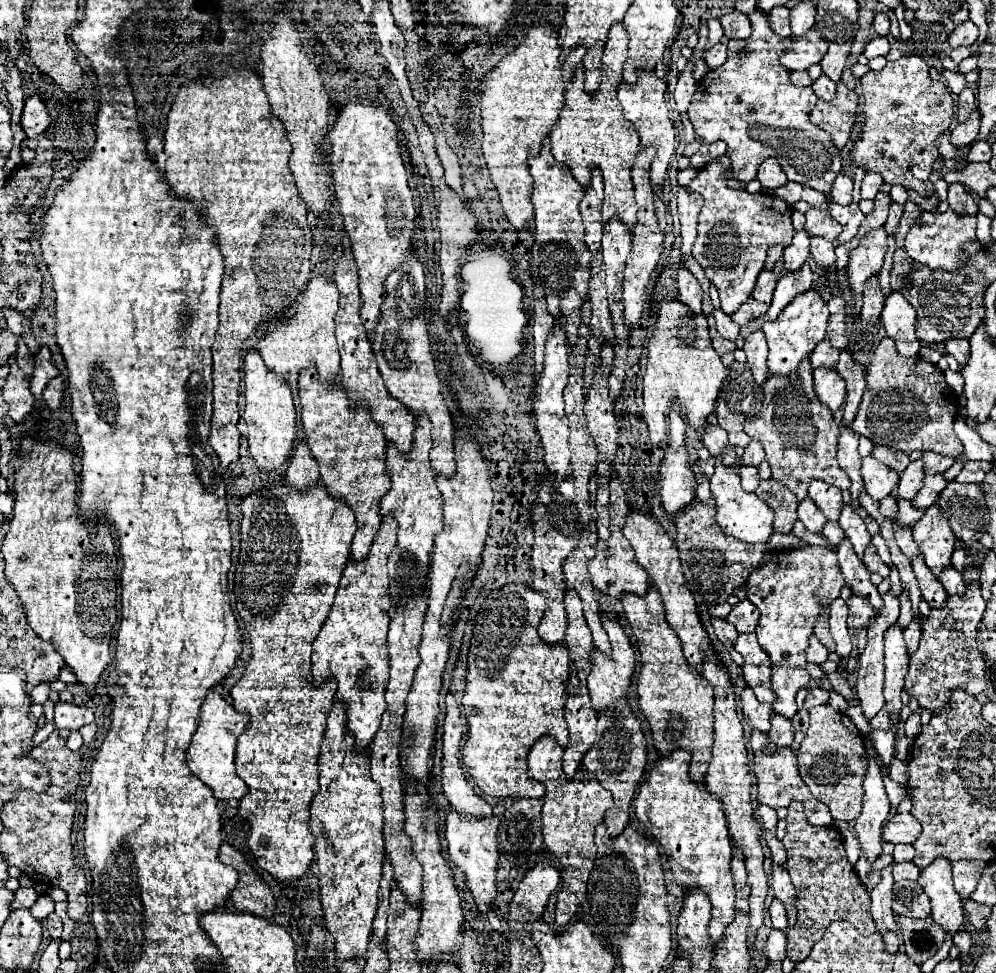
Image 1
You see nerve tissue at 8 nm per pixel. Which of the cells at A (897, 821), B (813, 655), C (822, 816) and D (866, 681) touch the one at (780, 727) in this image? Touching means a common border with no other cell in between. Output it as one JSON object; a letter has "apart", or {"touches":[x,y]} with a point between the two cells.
{"A":"apart","B":"apart","C":{"touches":[776,744]},"D":"apart"}

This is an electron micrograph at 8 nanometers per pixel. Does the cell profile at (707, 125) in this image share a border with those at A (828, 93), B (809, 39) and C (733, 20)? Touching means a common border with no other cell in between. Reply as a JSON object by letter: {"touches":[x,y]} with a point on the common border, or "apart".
{"A":{"touches":[814,92]},"B":{"touches":[783,53]},"C":{"touches":[749,35]}}

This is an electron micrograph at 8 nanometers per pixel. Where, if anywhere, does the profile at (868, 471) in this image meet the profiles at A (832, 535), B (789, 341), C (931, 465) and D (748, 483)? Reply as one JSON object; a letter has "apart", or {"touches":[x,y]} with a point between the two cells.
{"A":"apart","B":"apart","C":"apart","D":"apart"}

